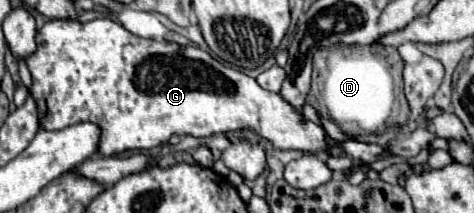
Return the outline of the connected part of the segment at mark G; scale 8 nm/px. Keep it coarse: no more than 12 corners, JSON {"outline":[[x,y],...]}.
{"outline":[[50,19],[26,59],[40,129],[102,157],[324,129],[194,45]]}

